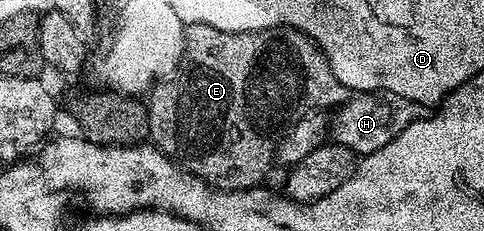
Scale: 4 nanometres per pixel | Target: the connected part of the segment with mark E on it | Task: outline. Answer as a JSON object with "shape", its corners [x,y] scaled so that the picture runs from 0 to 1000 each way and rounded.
{"shape":[[[390,104],[380,130],[380,242],[372,255],[368,307],[347,359],[316,377],[302,433],[308,519],[306,584],[312,619],[329,641],[349,693],[364,697],[382,745],[411,762],[440,814],[457,814],[469,831],[500,831],[543,801],[545,758],[562,727],[562,693],[566,710],[572,688],[581,606],[618,519],[659,489],[663,476],[678,476],[669,468],[692,472],[723,429],[723,385],[707,355],[698,355],[667,216],[638,156],[610,139],[605,121],[552,121],[539,139],[461,139],[459,130],[442,130],[442,113]]]}

